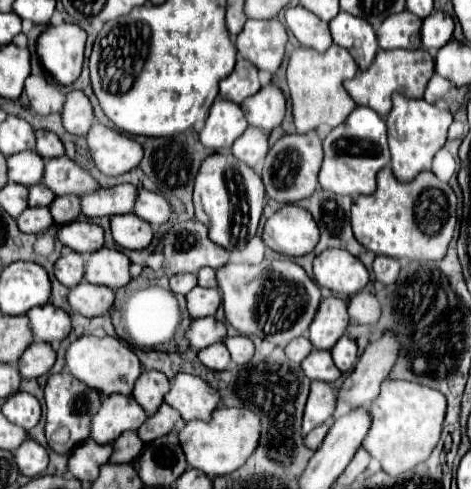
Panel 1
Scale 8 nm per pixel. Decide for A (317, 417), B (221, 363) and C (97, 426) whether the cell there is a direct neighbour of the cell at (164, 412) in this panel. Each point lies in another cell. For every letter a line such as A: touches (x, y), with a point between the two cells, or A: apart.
A: apart
B: apart
C: touches (142, 424)

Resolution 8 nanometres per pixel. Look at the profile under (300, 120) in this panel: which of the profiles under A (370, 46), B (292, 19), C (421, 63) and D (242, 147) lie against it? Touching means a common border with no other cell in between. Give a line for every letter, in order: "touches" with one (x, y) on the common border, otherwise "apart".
A: touches (349, 53)
B: touches (318, 50)
C: touches (346, 89)
D: apart

